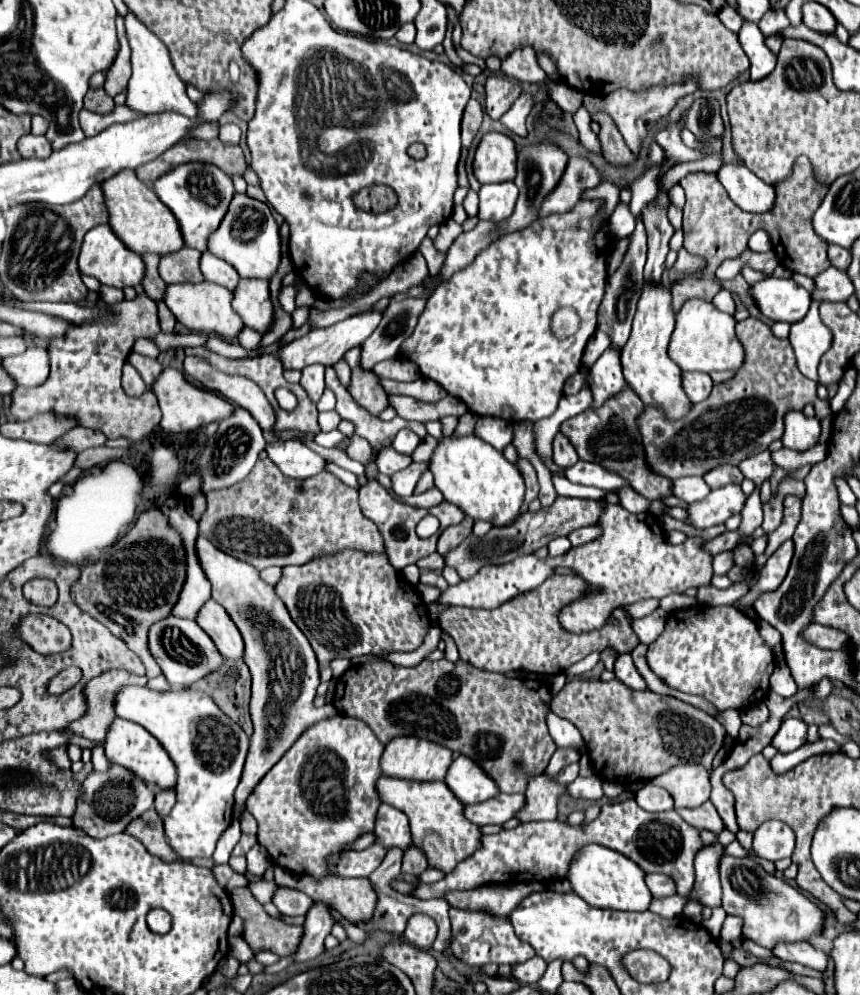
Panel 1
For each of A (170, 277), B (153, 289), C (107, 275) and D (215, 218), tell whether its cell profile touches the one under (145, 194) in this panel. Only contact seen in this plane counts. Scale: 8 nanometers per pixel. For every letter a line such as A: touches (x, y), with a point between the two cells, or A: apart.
A: touches (173, 252)
B: touches (153, 253)
C: touches (123, 242)
D: touches (171, 213)

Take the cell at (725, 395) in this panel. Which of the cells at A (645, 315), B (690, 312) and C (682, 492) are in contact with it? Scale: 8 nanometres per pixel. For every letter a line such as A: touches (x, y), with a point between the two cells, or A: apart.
A: touches (665, 416)
B: touches (741, 345)
C: touches (688, 475)

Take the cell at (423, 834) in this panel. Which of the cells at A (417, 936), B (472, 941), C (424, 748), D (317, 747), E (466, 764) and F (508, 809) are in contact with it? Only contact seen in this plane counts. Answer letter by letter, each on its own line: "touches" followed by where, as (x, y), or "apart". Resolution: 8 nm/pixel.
A: apart
B: apart
C: touches (411, 779)
D: touches (378, 790)
E: touches (453, 793)
F: touches (468, 819)

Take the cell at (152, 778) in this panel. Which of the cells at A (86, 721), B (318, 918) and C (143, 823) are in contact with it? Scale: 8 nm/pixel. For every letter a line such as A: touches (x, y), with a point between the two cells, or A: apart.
A: touches (108, 729)
B: apart
C: apart

